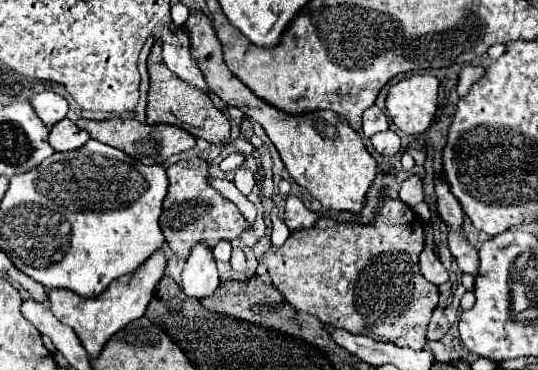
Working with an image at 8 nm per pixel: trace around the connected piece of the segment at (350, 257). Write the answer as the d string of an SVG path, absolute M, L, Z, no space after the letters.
M382 191L374 221L340 223L326 215L318 215L314 227L318 227L320 231L294 231L284 245L272 245L264 255L258 257L258 263L266 267L272 283L280 289L286 301L294 309L316 315L320 321L344 329L352 335L366 335L374 341L386 341L416 351L424 349L426 327L434 307L438 305L438 287L428 283L418 271L418 255L424 249L426 223L406 203L402 203L400 199L390 199Z

